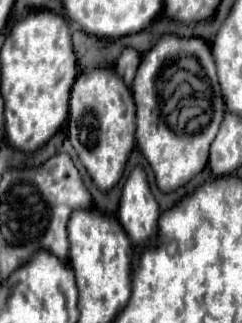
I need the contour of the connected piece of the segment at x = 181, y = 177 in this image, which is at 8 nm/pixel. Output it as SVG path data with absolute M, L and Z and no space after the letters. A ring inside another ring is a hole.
M163 35L157 41L157 45L151 51L147 51L141 59L141 65L133 81L133 99L137 105L137 145L155 173L157 187L163 193L171 193L187 185L207 165L211 141L215 139L219 125L225 117L225 103L221 97L221 89L217 85L211 47L205 41L195 39L195 37L181 39L175 35ZM179 59L187 59L187 63L179 67L177 63Z

